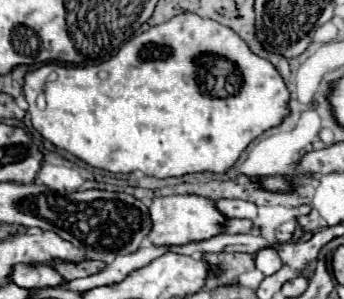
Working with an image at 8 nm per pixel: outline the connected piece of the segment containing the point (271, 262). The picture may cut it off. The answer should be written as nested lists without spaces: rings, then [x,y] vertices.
[[[268,246],[268,248],[262,248],[258,254],[256,254],[256,268],[262,270],[264,274],[274,274],[276,270],[282,268],[282,260],[278,256],[278,250]]]

